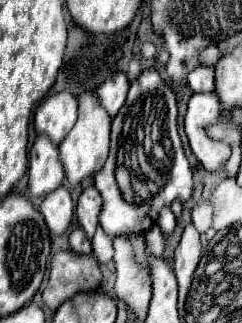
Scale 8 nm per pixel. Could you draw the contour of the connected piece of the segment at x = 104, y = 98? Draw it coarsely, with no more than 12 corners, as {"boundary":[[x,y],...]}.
{"boundary":[[115,73],[95,93],[111,117],[125,103],[129,79]]}

